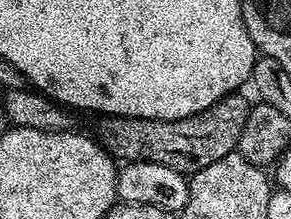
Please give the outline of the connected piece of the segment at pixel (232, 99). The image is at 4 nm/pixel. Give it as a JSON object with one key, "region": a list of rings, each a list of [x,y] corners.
{"region":[[[240,93],[227,95],[210,109],[181,119],[130,119],[126,115],[105,115],[99,120],[95,134],[100,146],[113,160],[154,161],[158,165],[170,165],[170,169],[191,177],[206,169],[206,165],[214,165],[214,161],[222,161],[222,157],[237,150],[250,108],[249,101],[242,96]]]}

